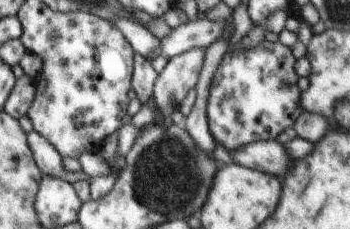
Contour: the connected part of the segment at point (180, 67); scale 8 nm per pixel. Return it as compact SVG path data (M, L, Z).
M191 48L168 58L163 70L156 77L152 99L155 108L162 111L165 119L170 119L171 111L179 108L187 93L195 87L203 70L204 53L205 50Z

